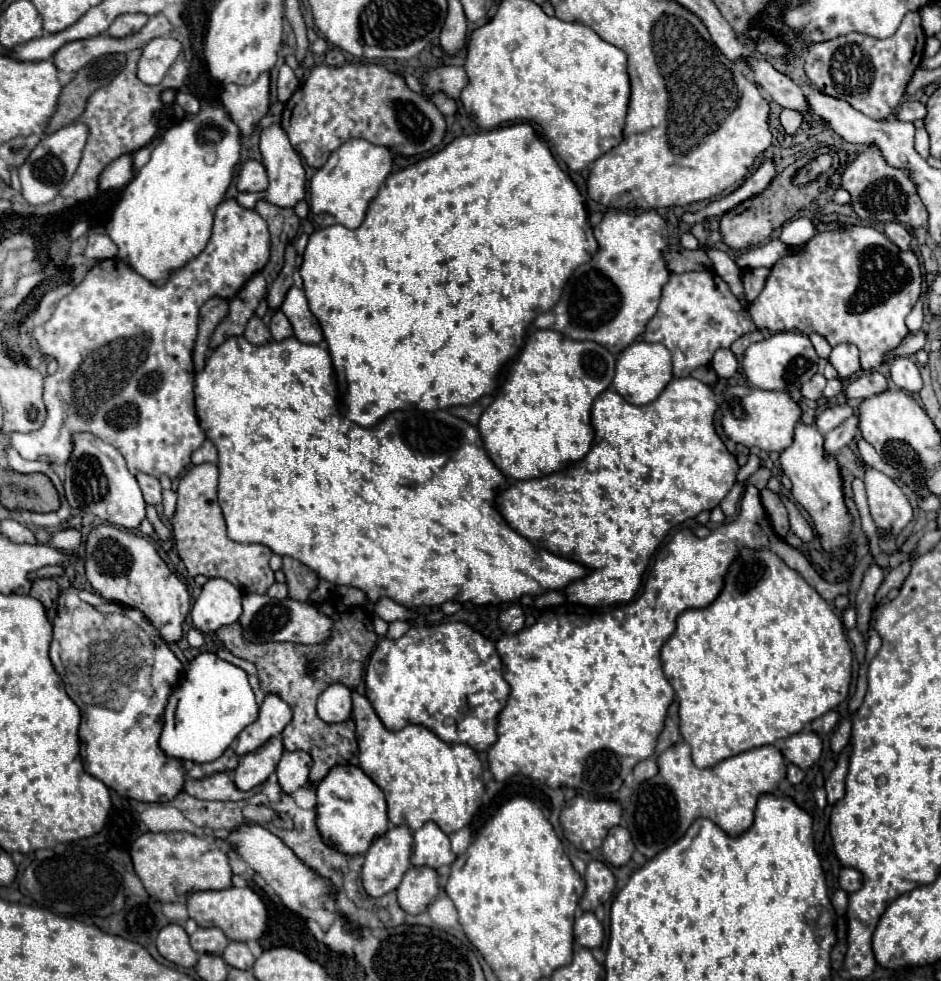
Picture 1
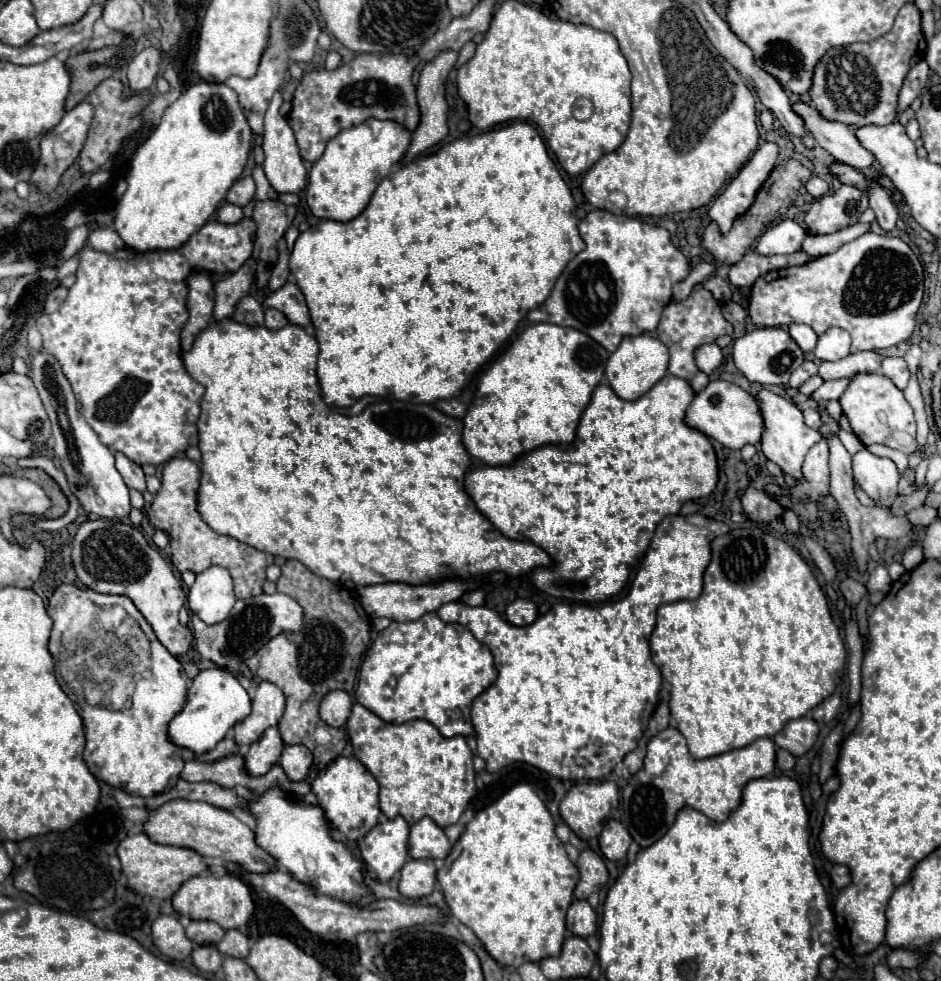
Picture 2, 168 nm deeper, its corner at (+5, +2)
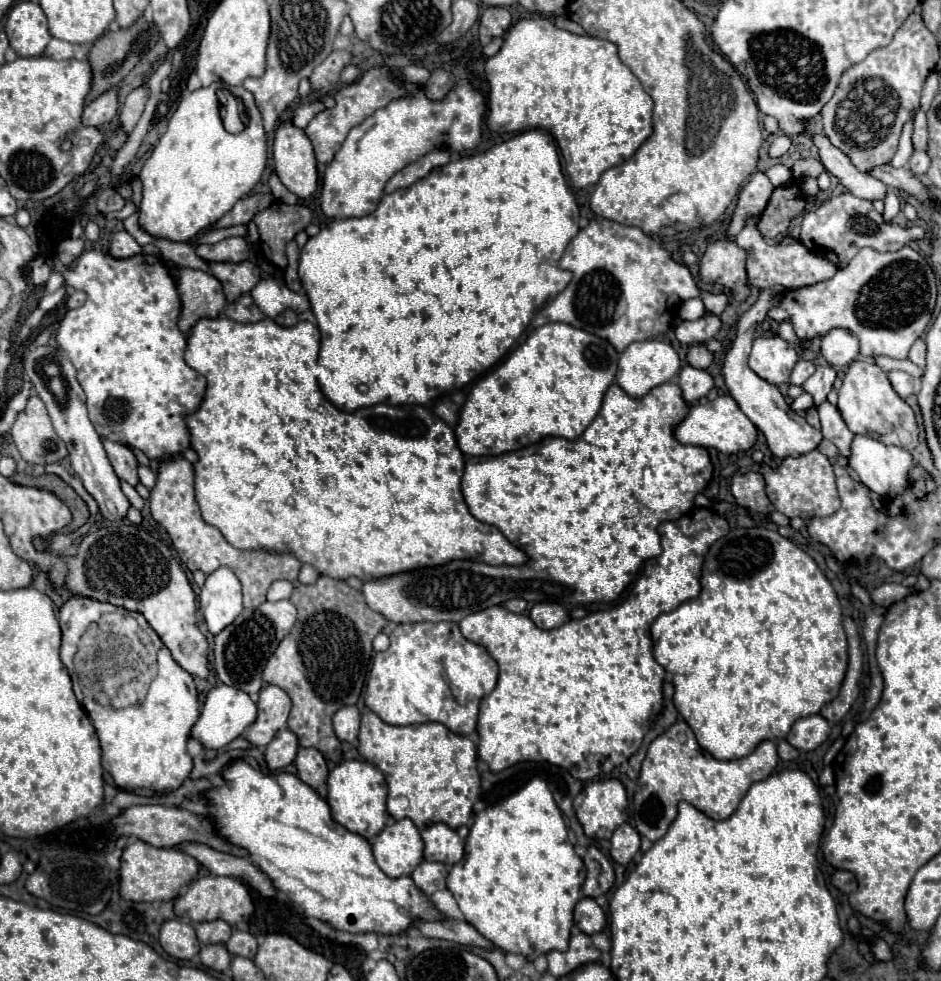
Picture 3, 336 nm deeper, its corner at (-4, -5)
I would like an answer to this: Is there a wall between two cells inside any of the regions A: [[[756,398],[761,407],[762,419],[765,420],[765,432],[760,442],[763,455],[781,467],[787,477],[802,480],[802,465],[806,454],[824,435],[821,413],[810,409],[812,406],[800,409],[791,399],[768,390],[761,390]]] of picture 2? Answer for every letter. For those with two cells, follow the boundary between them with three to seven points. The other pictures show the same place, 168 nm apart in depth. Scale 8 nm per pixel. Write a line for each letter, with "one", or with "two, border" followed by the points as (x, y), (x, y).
A: two, border (802, 409), (804, 421), (814, 429), (822, 431)

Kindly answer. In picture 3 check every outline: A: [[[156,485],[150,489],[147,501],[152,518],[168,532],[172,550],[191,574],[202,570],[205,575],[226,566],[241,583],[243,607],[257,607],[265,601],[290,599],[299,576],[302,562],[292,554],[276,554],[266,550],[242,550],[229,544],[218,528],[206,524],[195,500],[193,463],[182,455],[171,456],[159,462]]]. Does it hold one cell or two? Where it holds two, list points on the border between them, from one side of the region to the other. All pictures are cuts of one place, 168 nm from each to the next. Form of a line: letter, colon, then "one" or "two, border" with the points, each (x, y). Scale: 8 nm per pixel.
A: two, border (295, 584), (283, 579), (276, 580), (266, 590), (267, 600)

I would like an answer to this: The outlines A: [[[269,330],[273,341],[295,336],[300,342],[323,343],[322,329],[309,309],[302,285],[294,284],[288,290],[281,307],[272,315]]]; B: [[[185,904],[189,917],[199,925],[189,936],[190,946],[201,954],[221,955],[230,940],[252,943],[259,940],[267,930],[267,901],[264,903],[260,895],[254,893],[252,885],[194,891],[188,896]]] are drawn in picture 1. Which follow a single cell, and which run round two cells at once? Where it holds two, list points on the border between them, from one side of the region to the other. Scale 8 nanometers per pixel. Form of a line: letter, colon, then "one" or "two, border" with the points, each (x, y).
A: two, border (279, 310), (289, 321), (294, 335)
B: two, border (198, 926), (217, 926), (229, 940)

